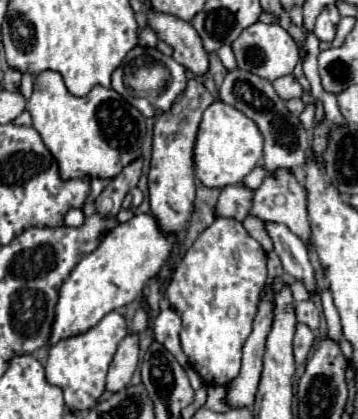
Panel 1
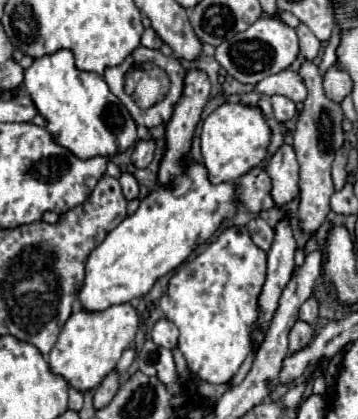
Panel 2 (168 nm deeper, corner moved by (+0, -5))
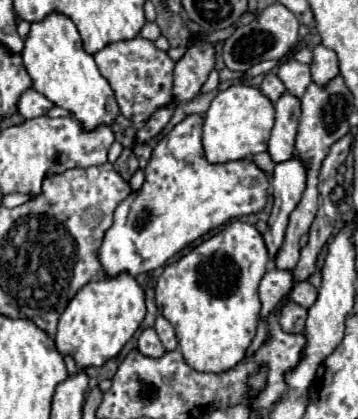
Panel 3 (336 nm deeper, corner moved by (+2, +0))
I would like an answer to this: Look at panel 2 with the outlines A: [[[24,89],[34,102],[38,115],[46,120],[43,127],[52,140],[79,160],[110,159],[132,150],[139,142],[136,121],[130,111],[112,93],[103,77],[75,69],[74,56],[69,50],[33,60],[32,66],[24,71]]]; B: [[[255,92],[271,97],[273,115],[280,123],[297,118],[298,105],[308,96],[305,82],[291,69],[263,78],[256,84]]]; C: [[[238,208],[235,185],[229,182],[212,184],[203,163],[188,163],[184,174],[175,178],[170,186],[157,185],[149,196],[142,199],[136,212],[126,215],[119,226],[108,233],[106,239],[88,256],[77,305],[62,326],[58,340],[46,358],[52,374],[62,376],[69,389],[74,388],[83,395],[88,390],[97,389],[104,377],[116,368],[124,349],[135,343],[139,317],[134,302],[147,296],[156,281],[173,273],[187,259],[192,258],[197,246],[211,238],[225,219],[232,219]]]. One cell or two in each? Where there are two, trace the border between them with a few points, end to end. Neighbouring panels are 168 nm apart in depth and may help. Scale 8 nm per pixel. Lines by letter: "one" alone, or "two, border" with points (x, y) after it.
A: one
B: two, border (270, 96), (275, 94), (284, 95), (297, 106)
C: two, border (133, 303), (117, 303), (97, 312), (87, 311), (76, 305)

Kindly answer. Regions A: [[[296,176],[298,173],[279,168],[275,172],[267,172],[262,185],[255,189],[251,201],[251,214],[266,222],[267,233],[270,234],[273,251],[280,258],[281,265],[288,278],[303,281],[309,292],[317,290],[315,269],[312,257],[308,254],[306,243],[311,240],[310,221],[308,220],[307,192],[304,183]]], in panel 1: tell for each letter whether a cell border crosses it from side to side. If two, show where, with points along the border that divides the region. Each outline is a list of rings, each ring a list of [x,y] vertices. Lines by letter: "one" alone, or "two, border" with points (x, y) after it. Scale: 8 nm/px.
A: two, border (266, 222), (277, 221), (282, 223), (305, 243)

